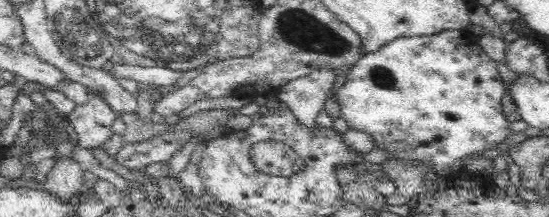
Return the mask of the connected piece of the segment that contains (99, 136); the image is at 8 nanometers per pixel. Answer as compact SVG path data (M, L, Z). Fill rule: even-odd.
M93 94L87 105L77 105L69 112L68 121L77 135L75 141L88 152L100 148L113 134L110 125L114 116L113 111Z

